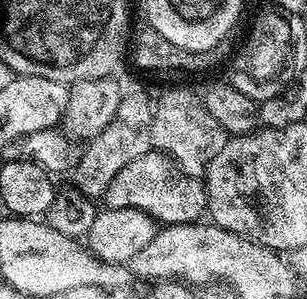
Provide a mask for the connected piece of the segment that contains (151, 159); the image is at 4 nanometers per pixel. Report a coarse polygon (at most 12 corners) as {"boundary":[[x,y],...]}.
{"boundary":[[155,150],[114,174],[99,199],[161,225],[207,211],[204,182]]}

